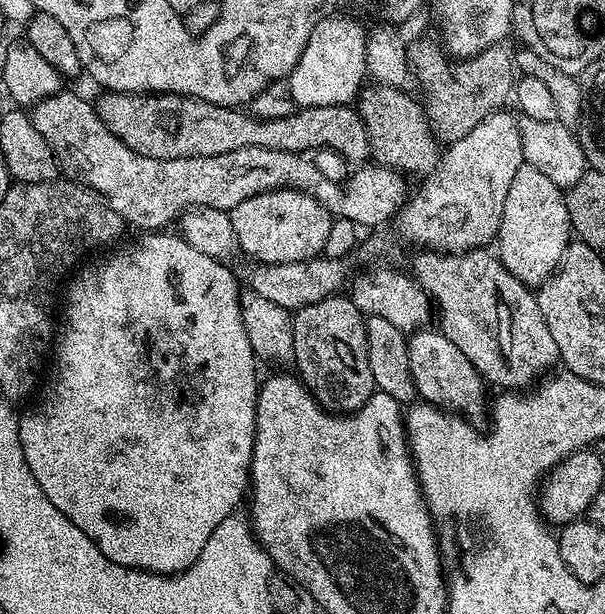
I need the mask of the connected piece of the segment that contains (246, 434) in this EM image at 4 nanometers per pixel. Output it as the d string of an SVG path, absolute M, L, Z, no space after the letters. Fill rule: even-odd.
M171 232L144 233L140 242L125 247L120 254L111 254L85 267L83 271L80 269L66 283L65 297L61 302L61 329L53 346L55 367L51 370L51 390L44 392L32 414L19 418L19 439L21 452L25 452L25 464L29 464L33 480L41 484L41 492L49 496L53 505L66 518L73 520L73 524L77 524L77 528L81 528L81 532L85 532L85 536L89 536L109 560L119 566L165 575L179 574L190 568L201 556L201 548L205 548L217 524L240 509L239 501L242 498L244 501L249 490L249 471L255 447L255 405L261 385L260 379L255 379L257 359L239 311L241 290L231 286L228 267L223 264L195 266L196 259L187 258L189 247L185 239L167 233Z

